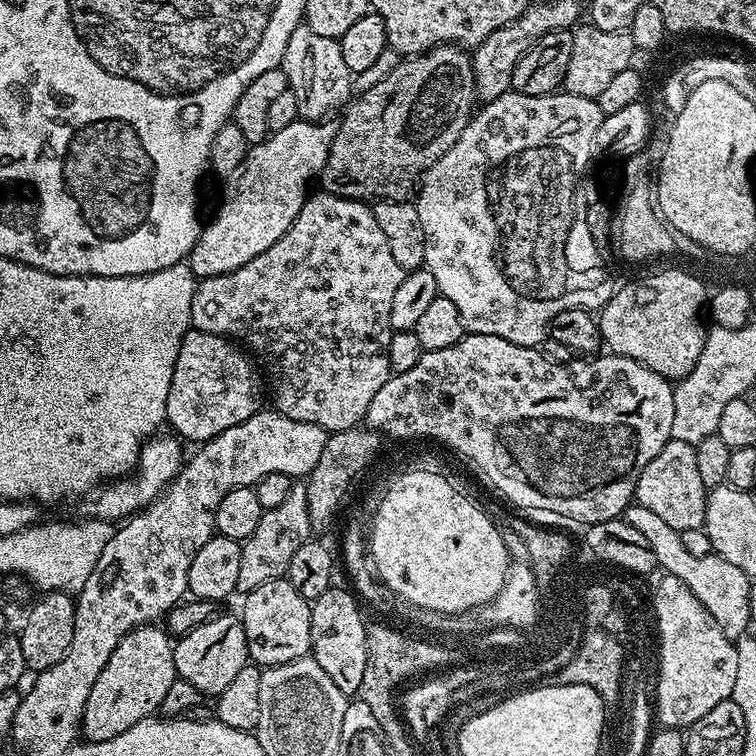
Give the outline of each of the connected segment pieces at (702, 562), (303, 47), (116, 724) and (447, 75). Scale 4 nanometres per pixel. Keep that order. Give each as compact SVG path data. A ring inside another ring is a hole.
M633 503L625 508L622 518L627 524L634 526L634 530L638 530L642 538L646 538L646 542L650 542L657 565L661 569L664 567L663 571L667 575L678 578L686 582L686 586L690 586L698 602L702 602L702 606L710 610L710 618L718 622L718 630L722 630L726 638L735 642L749 631L748 627L753 623L750 618L750 586L753 581L745 572L738 570L738 566L732 565L731 562L726 562L726 558L715 554L694 558L694 554L689 554L686 546L682 546L680 533L666 526L666 522L662 522L658 514L646 510L646 506Z
M306 26L298 27L290 34L282 67L294 98L298 98L301 120L323 121L331 117L328 116L331 112L339 113L353 95L354 74L342 58L339 40L322 38L322 34L314 34L314 30Z
M155 623L144 624L122 638L110 656L110 662L98 674L90 698L86 698L82 736L93 745L106 742L106 738L118 738L122 730L130 730L134 722L142 722L160 712L162 698L177 680L174 666L174 640L163 627Z
M442 44L439 48L432 48L429 52L421 55L401 59L400 64L394 66L394 70L390 74L386 74L386 78L382 78L382 82L378 82L378 86L370 86L368 92L359 93L359 95L343 109L342 115L339 117L341 120L338 120L336 124L334 142L330 142L330 154L326 158L326 166L318 177L319 187L323 189L323 191L334 194L335 196L365 202L409 199L409 197L417 191L418 181L420 177L423 176L425 170L430 166L434 166L434 162L438 162L438 158L442 158L442 154L446 154L446 150L450 150L450 146L454 146L454 142L458 142L462 130L468 125L468 121L471 120L474 115L472 103L477 103L477 100L476 75L472 69L472 57L465 49L454 44Z

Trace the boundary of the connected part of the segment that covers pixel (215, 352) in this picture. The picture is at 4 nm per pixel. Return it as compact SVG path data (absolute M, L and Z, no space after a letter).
M195 330L181 338L164 415L167 427L172 427L169 429L177 437L195 442L212 440L222 430L230 430L261 411L260 380L251 362L235 347L239 348L229 337Z

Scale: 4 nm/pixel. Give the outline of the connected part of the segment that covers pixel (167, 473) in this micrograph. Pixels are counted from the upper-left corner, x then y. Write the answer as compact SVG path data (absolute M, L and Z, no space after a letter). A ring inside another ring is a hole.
M157 434L145 442L140 449L140 460L131 474L105 483L99 489L100 501L96 504L95 519L109 522L127 520L129 516L134 516L149 504L153 504L169 482L178 475L186 459L186 452L180 449L181 441L175 435L164 435Z

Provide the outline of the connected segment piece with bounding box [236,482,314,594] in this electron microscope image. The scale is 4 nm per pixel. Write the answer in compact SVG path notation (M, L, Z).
M300 482L293 483L290 498L279 506L265 508L262 518L258 522L258 530L250 534L241 543L242 562L238 565L238 586L236 592L247 594L258 590L262 582L281 579L290 566L290 558L313 535L314 525L310 522L310 506L305 485Z

